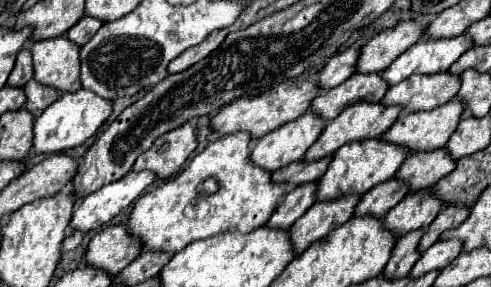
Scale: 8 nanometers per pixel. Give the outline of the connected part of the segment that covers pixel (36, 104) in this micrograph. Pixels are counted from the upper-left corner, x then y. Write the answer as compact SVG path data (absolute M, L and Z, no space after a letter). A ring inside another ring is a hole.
M30 80L30 82L24 86L24 92L26 92L26 104L24 104L24 108L26 108L34 118L38 118L38 116L58 98L58 92L56 92L56 90L46 88L46 86L38 84L36 80Z

